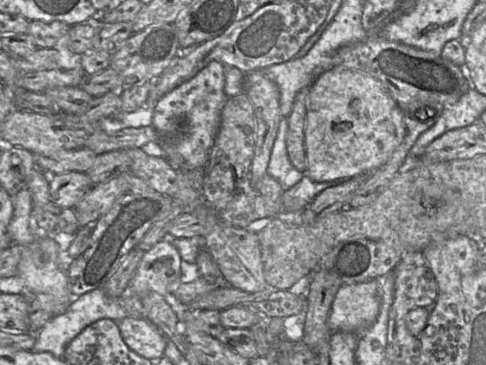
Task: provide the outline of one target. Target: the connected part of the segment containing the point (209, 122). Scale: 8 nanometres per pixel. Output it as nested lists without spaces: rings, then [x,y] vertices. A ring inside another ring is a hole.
[[[211,61],[193,78],[160,98],[155,104],[152,124],[159,133],[160,153],[176,170],[204,168],[220,123],[220,113],[228,99],[224,91],[225,66]]]

